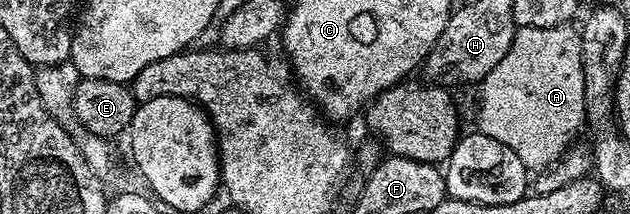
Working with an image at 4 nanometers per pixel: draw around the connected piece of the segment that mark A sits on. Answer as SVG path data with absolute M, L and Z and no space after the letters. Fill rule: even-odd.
M566 24L556 28L520 28L507 56L491 68L479 90L481 103L477 106L477 126L485 133L482 135L490 142L511 148L530 171L541 172L552 166L576 143L573 141L577 133L586 125L578 27ZM525 42L541 46L537 54L545 58L545 70L525 71L529 66Z

